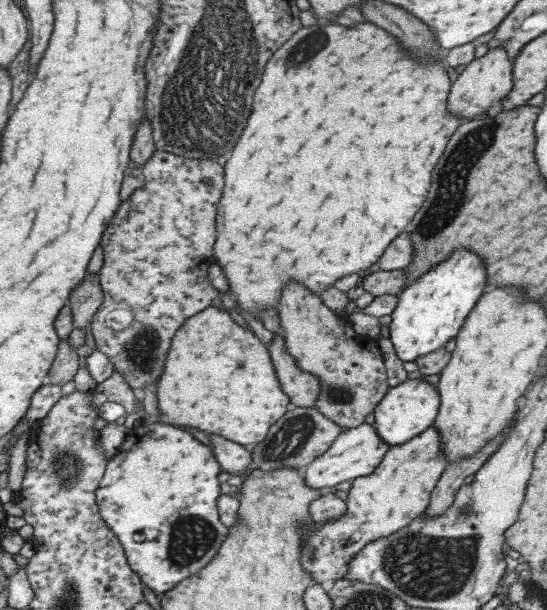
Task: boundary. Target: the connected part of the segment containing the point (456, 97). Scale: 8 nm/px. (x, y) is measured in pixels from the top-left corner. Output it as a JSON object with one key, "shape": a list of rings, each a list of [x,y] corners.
{"shape":[[[502,47],[489,49],[482,56],[474,58],[462,71],[461,75],[451,84],[448,96],[449,110],[453,115],[461,116],[462,120],[473,120],[492,115],[504,96],[513,90],[512,63],[508,52]]]}

